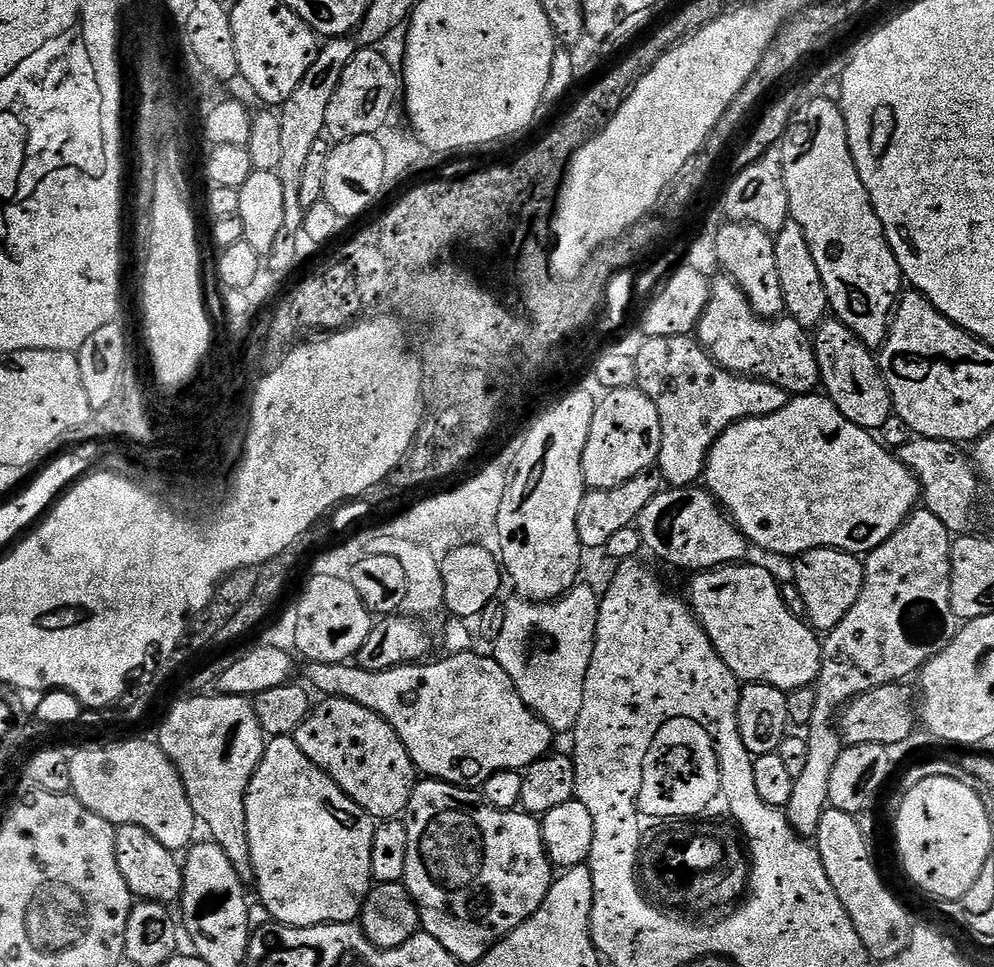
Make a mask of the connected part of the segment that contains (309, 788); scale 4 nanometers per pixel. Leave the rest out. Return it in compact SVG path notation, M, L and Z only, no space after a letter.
M273 736L265 743L264 753L260 759L260 765L254 770L250 778L248 793L244 799L246 802L246 830L250 842L250 854L252 865L256 875L254 887L260 891L260 900L264 903L266 911L272 915L271 919L277 924L285 924L291 928L309 928L319 924L351 924L360 915L364 908L364 899L374 887L372 871L370 870L370 854L374 846L374 834L376 833L377 821L362 806L358 806L340 787L326 775L302 750L297 746L292 736Z

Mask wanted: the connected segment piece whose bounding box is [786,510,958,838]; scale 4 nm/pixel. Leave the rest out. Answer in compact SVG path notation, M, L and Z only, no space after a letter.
M916 510L889 540L882 542L882 546L878 546L873 552L867 553L863 561L864 589L860 600L845 614L842 622L838 622L838 626L825 635L828 637L823 637L822 640L820 676L814 685L816 705L812 723L806 728L806 767L802 774L795 776L794 794L790 794L790 802L786 809L790 826L797 836L815 837L822 822L822 814L825 808L829 807L830 774L833 773L834 766L846 747L841 729L832 725L832 719L835 716L837 719L842 706L848 705L864 692L907 681L907 676L915 677L929 660L936 657L956 637L958 621L952 613L950 603L952 541L953 537L947 526L936 515L927 510Z

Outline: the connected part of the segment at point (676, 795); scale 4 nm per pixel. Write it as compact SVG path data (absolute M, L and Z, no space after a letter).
M674 718L666 721L658 730L646 754L646 762L642 762L642 790L636 799L641 817L653 816L656 820L687 821L717 803L721 792L720 760L716 757L716 741L712 733L690 718Z

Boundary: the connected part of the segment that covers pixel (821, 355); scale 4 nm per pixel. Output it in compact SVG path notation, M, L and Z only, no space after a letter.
M835 318L825 319L814 332L814 347L818 358L820 383L823 391L846 419L871 432L880 428L894 415L892 395L884 381L884 373L873 349L863 344L850 330Z

